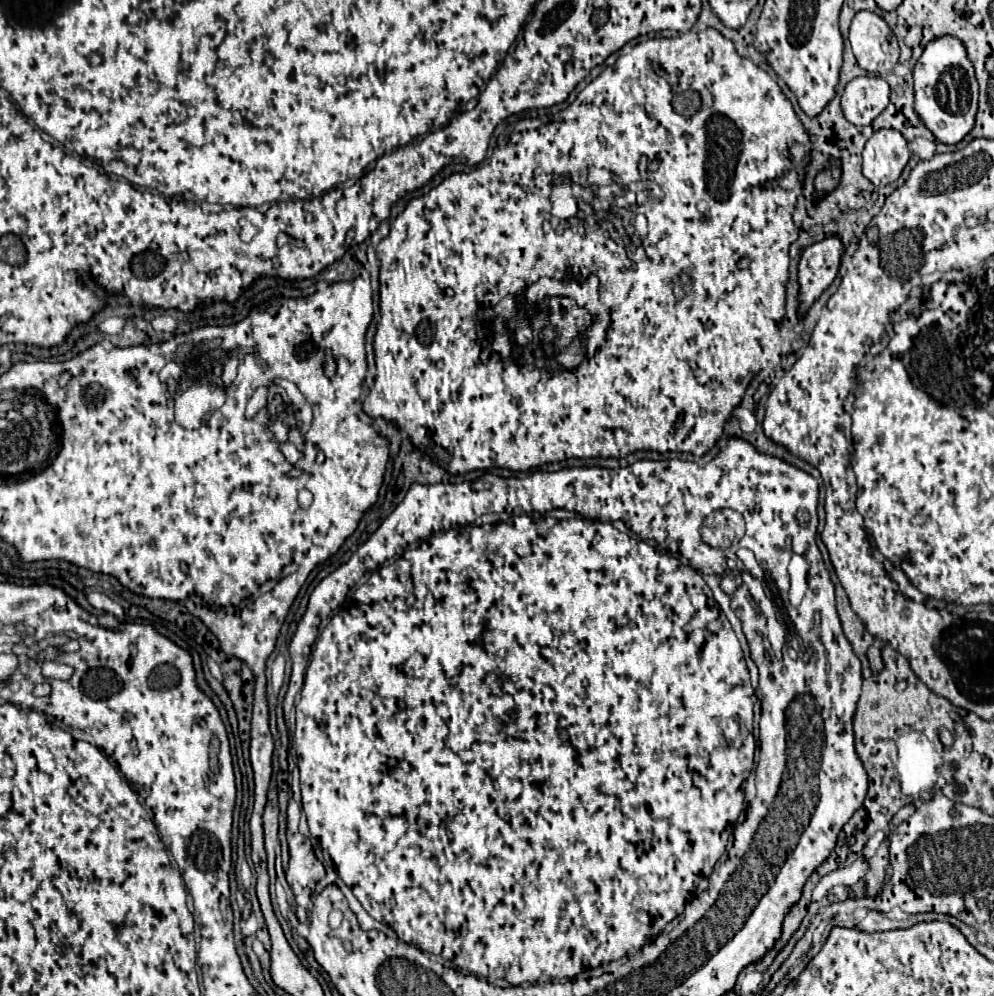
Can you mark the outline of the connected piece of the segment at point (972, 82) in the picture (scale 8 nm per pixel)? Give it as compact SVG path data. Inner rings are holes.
M946 35L928 43L914 67L914 93L914 111L920 121L934 133L938 143L956 145L974 129L978 111L978 81L962 41Z

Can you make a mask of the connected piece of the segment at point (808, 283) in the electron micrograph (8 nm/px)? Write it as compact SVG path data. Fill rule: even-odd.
M828 237L804 249L798 265L798 315L804 317L822 291L834 281L844 247L838 237Z

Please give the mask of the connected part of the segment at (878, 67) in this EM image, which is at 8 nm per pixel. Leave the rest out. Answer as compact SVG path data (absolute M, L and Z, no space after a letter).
M860 11L850 25L850 45L858 65L870 73L890 73L898 63L898 41L878 15Z

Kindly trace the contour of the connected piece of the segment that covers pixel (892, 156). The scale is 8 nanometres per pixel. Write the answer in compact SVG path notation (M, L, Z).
M880 129L867 141L862 152L862 173L876 187L896 181L906 167L908 143L894 129Z

